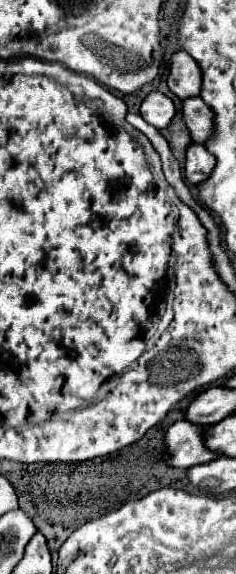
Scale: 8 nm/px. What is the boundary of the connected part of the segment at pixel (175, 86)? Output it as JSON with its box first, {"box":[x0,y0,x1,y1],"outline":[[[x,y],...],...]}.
{"box":[167,51,201,99],"outline":[[[177,51],[171,55],[167,87],[179,99],[199,95],[199,91],[201,91],[201,69],[197,67],[195,59],[189,53]]]}

